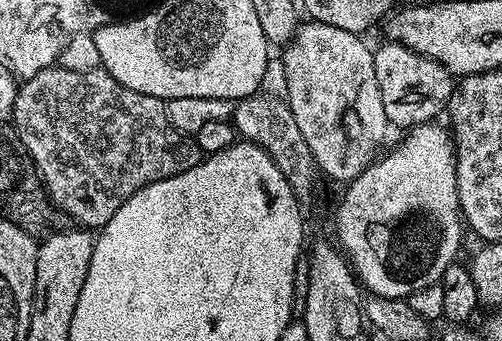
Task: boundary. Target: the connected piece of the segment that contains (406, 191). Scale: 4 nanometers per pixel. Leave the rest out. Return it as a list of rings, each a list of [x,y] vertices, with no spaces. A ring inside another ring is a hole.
[[[444,135],[442,139],[418,144],[409,155],[407,147],[400,145],[382,157],[373,160],[368,169],[347,182],[345,189],[348,190],[336,213],[336,229],[340,232],[339,244],[361,286],[369,294],[406,299],[416,288],[437,284],[446,267],[457,260],[462,214],[456,190],[456,150],[451,136]]]

